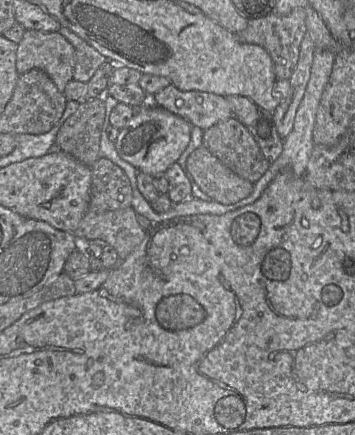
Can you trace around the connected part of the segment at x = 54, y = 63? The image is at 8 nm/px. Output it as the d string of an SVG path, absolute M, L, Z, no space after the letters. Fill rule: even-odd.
M25 30L22 40L17 44L16 69L19 75L31 69L39 69L48 74L57 89L64 92L66 84L73 79L75 48L59 32Z

